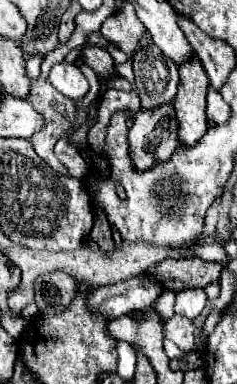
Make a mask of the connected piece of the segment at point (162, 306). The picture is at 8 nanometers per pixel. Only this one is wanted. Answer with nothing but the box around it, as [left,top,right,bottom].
[150,291,174,323]

